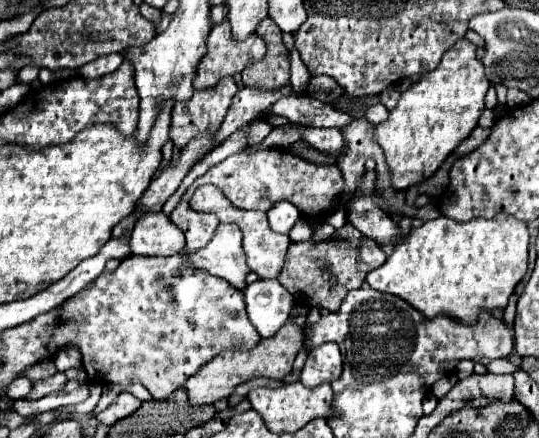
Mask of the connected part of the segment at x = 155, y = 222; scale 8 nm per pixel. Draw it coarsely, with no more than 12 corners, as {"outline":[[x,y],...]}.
{"outline":[[145,214],[131,254],[173,256],[183,232],[163,214]]}

